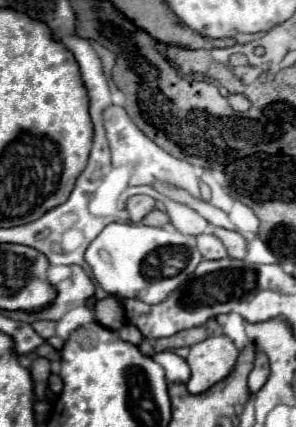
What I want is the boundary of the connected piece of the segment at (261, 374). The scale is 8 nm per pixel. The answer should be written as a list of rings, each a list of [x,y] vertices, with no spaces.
[[[257,350],[255,368],[249,374],[249,392],[257,394],[263,388],[263,384],[267,382],[267,376],[269,376],[269,360],[267,360],[267,356],[263,352]]]

